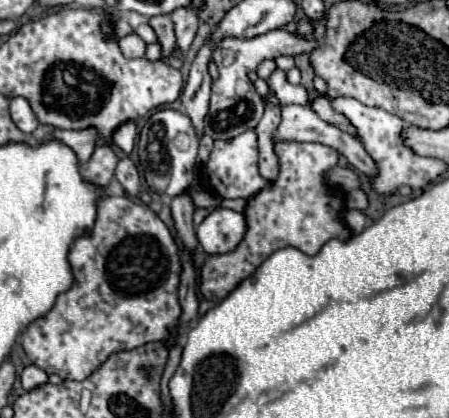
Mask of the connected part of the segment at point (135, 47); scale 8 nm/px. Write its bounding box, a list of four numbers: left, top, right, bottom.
[119,32,147,58]

